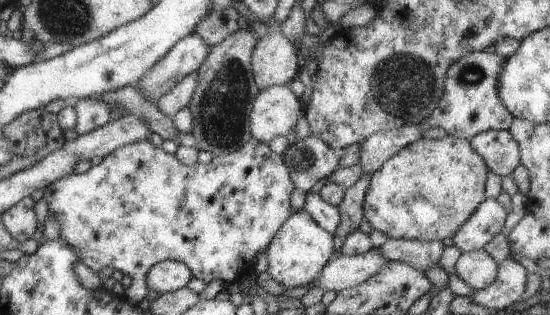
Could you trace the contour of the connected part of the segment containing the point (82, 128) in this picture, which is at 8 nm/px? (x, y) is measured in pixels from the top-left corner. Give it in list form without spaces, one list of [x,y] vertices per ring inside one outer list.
[[[100,95],[76,99],[71,105],[76,114],[76,126],[73,128],[76,134],[86,134],[109,120],[108,104],[102,102]]]

